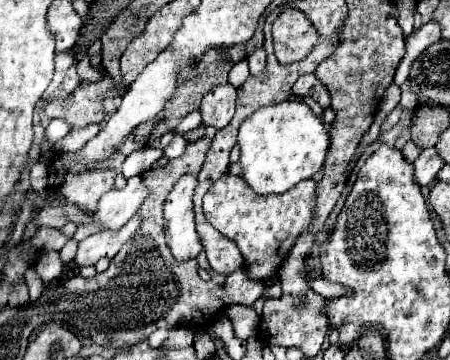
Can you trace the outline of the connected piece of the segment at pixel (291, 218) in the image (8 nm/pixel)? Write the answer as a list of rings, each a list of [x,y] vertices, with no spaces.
[[[223,174],[205,194],[203,210],[207,222],[223,236],[233,240],[245,258],[245,270],[251,278],[271,286],[271,272],[275,272],[291,252],[299,234],[313,224],[315,208],[315,180],[303,180],[283,196],[259,196],[247,188],[241,176]]]

